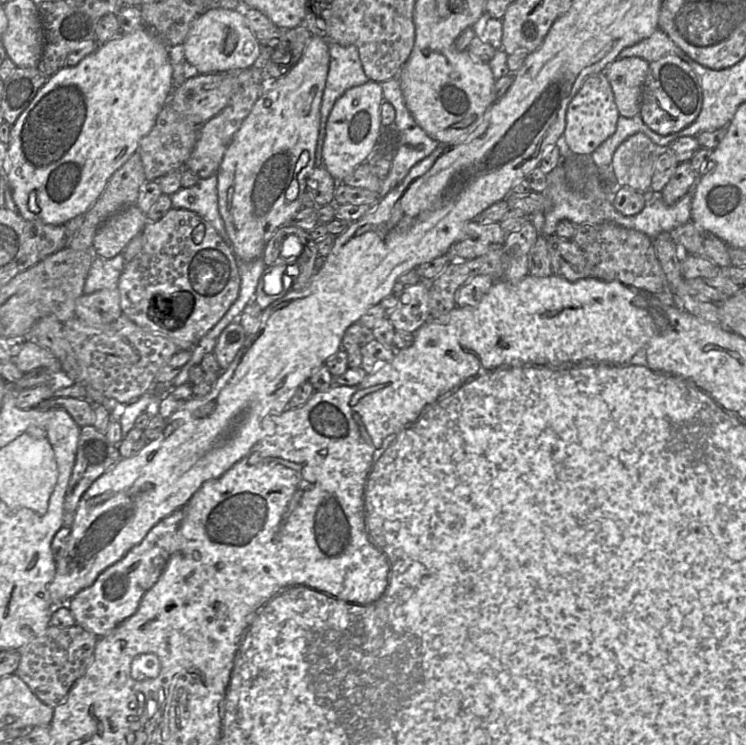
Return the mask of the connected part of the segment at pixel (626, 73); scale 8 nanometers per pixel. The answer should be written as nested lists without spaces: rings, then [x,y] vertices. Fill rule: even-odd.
[[[639,57],[617,58],[605,68],[621,116],[632,118],[640,113],[648,69],[649,62]]]

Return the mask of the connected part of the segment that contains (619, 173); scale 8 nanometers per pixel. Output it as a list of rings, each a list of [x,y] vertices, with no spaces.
[[[636,133],[628,137],[616,149],[610,166],[611,176],[616,186],[627,186],[639,192],[645,193],[651,190],[651,180],[656,161],[661,150],[666,147],[657,146],[644,133]]]

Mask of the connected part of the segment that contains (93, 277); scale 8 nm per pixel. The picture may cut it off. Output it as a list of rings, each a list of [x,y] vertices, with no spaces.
[[[123,252],[110,259],[95,256],[84,284],[84,294],[92,294],[103,289],[118,288],[119,278],[125,263]]]

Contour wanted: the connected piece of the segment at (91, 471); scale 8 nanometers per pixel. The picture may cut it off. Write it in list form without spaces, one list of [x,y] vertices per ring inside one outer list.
[[[93,425],[80,428],[76,460],[65,495],[63,526],[72,527],[83,494],[120,458],[118,445],[111,443],[106,434]]]

